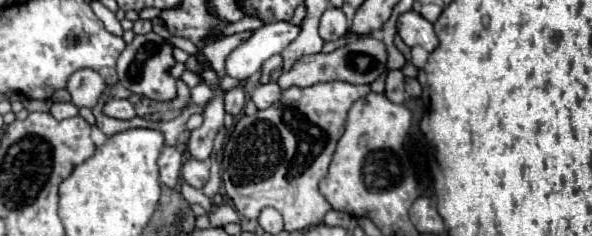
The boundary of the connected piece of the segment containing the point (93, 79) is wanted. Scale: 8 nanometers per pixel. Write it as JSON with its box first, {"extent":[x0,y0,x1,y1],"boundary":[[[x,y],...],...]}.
{"extent":[67,68,105,108],"boundary":[[[83,68],[69,78],[67,90],[71,92],[71,102],[77,108],[81,108],[81,106],[93,108],[105,90],[105,82],[95,70]]]}

